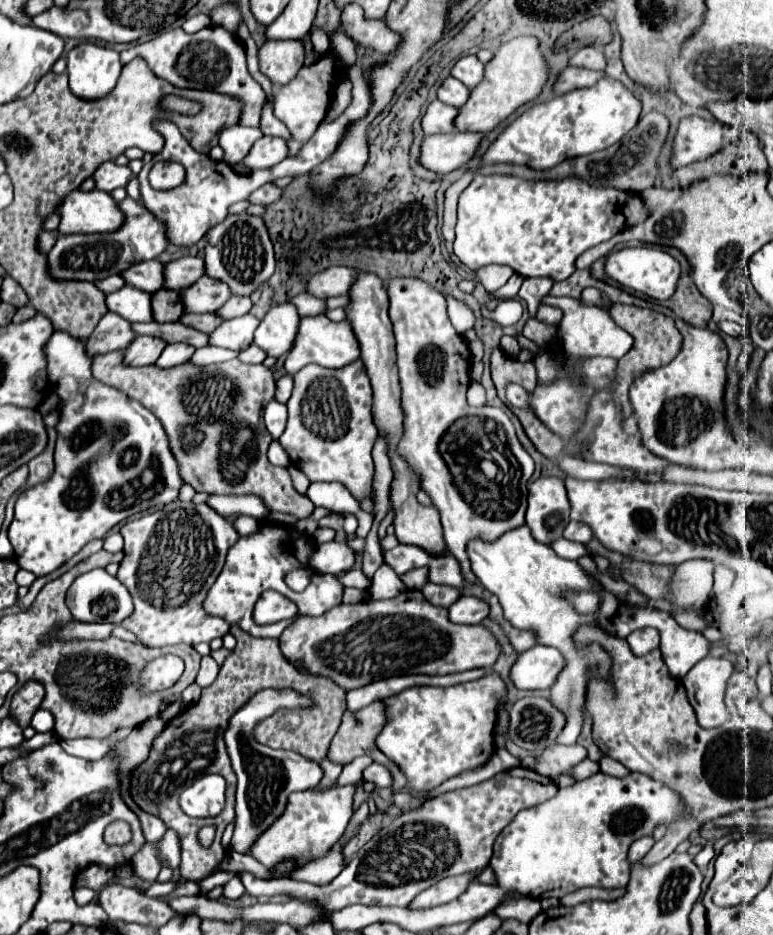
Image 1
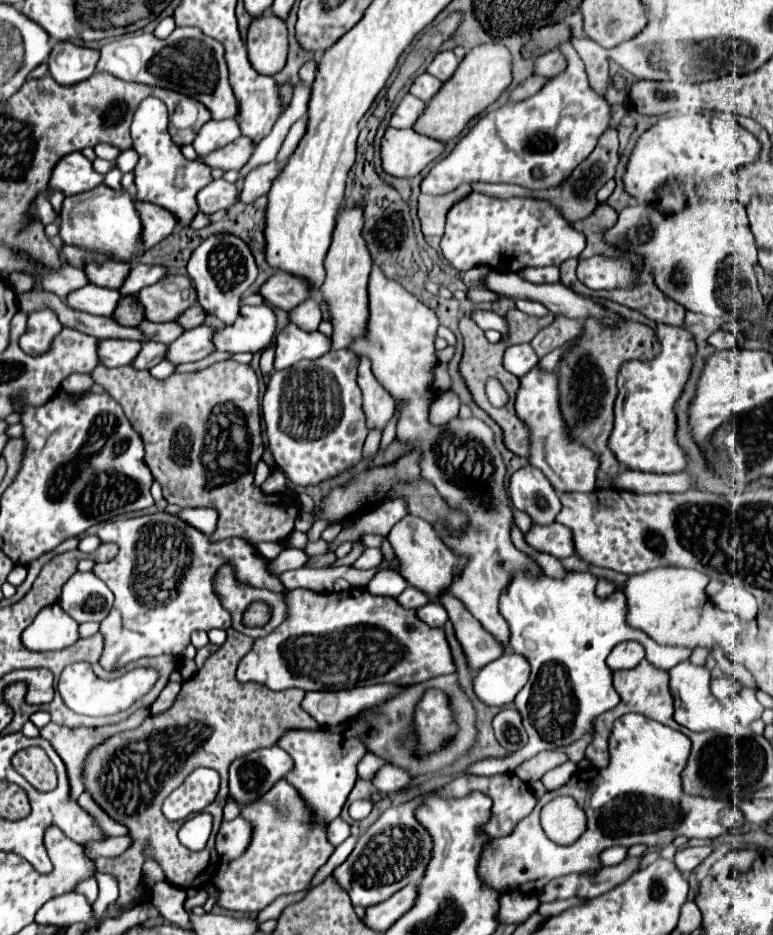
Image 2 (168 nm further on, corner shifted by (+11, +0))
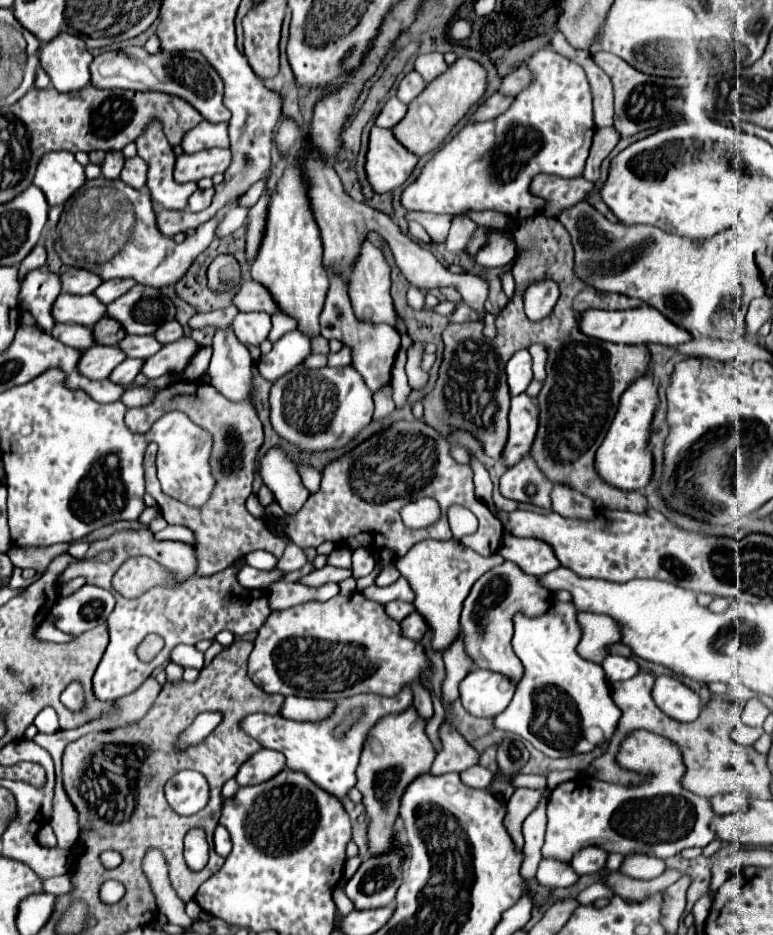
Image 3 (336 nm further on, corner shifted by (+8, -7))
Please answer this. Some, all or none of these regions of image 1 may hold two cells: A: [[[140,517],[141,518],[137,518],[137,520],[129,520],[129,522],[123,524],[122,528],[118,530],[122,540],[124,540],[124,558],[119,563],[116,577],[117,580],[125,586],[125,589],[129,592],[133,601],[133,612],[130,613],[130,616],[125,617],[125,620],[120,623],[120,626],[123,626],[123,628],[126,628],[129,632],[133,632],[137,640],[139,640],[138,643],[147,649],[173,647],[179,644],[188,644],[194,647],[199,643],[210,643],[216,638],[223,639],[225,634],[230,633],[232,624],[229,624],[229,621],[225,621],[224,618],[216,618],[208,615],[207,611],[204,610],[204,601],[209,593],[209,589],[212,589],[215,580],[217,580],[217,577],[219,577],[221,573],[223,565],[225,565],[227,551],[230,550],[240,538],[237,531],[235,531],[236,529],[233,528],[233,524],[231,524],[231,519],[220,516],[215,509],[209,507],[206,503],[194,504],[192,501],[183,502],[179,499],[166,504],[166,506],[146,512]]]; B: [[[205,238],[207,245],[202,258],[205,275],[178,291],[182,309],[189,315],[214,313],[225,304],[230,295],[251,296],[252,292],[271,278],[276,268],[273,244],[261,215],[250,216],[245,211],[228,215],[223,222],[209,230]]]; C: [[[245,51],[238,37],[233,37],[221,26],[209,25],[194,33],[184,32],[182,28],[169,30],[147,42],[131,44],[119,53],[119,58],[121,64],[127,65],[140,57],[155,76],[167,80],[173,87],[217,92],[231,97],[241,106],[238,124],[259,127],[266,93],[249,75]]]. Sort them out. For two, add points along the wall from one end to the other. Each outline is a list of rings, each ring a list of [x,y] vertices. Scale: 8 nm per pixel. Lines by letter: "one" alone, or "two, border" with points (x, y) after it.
A: one
B: two, border (205, 275), (222, 282), (228, 288), (230, 294)
C: one

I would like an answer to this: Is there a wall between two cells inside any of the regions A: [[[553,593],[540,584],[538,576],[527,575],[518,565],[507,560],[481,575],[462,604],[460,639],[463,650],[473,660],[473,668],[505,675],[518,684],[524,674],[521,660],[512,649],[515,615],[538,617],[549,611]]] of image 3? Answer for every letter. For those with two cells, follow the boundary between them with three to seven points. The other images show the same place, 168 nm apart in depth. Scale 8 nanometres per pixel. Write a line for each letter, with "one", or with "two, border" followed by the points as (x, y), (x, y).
A: one

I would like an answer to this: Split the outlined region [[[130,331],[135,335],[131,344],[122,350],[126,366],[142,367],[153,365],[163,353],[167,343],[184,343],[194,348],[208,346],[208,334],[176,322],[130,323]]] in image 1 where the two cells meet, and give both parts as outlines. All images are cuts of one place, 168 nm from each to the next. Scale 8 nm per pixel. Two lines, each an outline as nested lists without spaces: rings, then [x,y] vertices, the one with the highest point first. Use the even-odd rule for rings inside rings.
[[[154,321],[146,323],[130,323],[130,331],[136,336],[155,336],[165,343],[184,343],[194,348],[208,346],[208,334],[199,332],[193,328],[176,322],[158,323]]]
[[[136,336],[131,344],[122,350],[126,366],[142,367],[153,365],[167,346],[164,340],[155,336]]]

